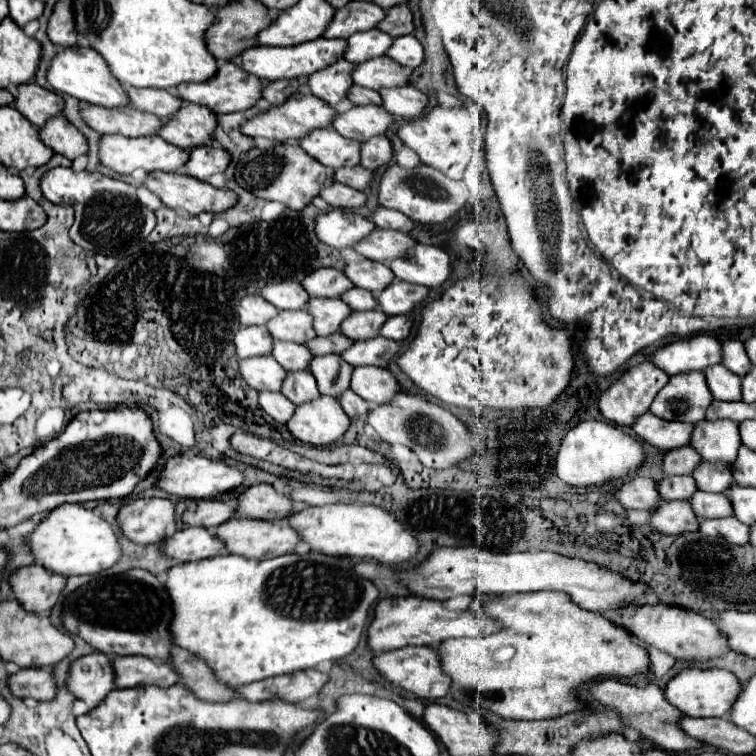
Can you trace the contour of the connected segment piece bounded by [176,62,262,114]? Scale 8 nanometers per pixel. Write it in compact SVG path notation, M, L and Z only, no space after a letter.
M230 62L224 64L224 66L220 66L218 72L208 82L198 82L198 84L192 82L192 84L180 84L180 86L176 86L176 94L178 94L180 100L206 106L214 114L248 110L260 98L260 90L262 90L262 82L258 78L252 78L250 74L244 74L244 70L236 70L236 66L232 66Z

